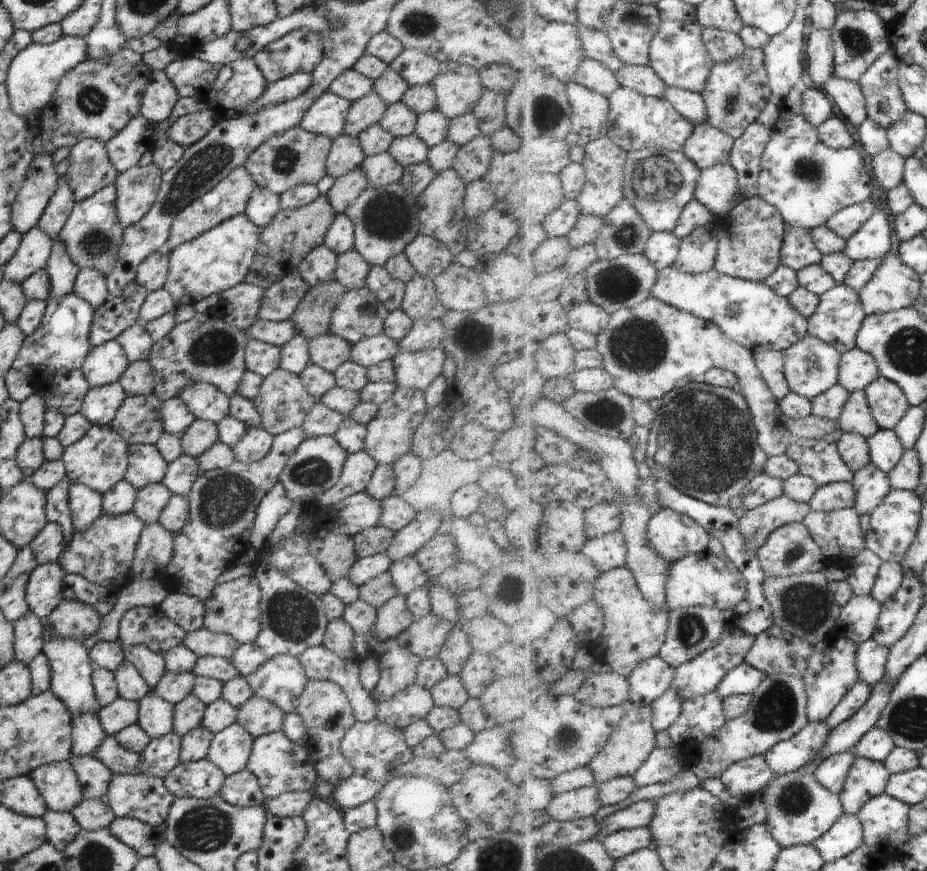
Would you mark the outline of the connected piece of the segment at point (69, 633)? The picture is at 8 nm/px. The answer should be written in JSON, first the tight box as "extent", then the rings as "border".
{"extent":[43,599,103,643],"border":[[[63,599],[43,621],[52,637],[82,643],[100,628],[103,616],[96,608],[75,599]]]}

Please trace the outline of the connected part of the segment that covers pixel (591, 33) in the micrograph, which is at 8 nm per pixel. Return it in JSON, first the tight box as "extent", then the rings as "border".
{"extent":[576,21,626,74],"border":[[[579,21],[576,22],[576,26],[584,44],[584,55],[586,58],[602,62],[616,74],[625,66],[626,63],[614,51],[612,40],[606,30],[588,27]]]}

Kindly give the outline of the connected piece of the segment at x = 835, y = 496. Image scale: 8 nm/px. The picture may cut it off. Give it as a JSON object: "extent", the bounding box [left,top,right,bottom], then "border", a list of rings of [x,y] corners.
{"extent":[811,481,859,511],"border":[[[845,481],[825,485],[812,500],[811,508],[818,511],[840,511],[857,508],[859,492],[854,482]]]}

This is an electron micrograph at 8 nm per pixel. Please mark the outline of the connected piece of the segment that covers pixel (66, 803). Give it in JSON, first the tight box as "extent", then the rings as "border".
{"extent":[29,760,83,812],"border":[[[70,760],[40,766],[29,776],[50,811],[71,812],[83,800]]]}

